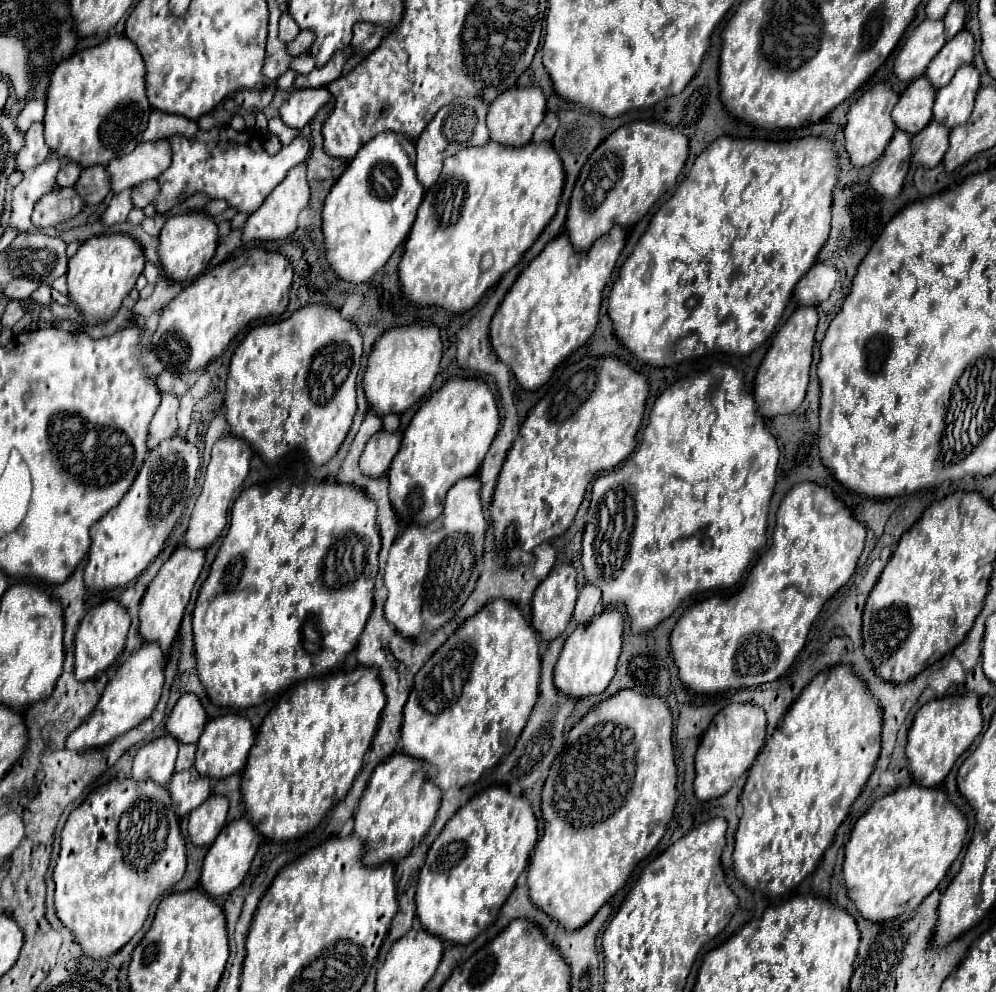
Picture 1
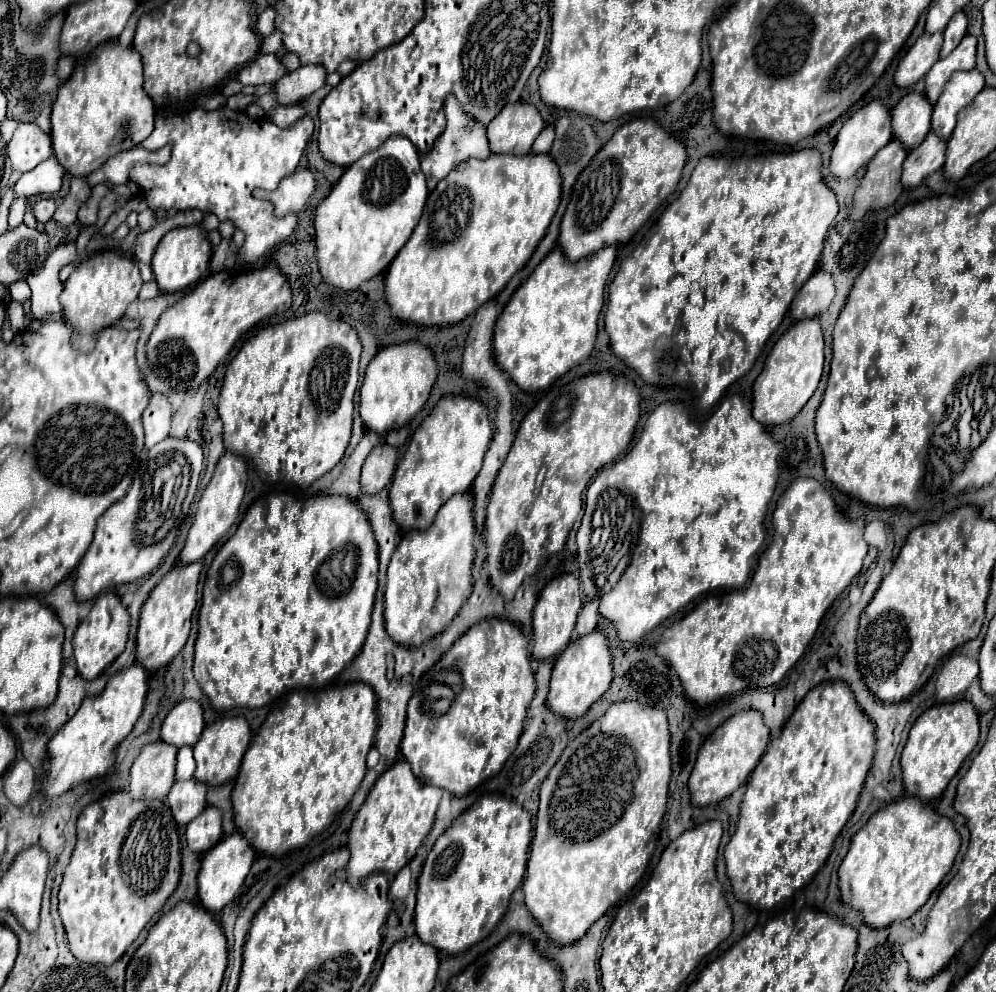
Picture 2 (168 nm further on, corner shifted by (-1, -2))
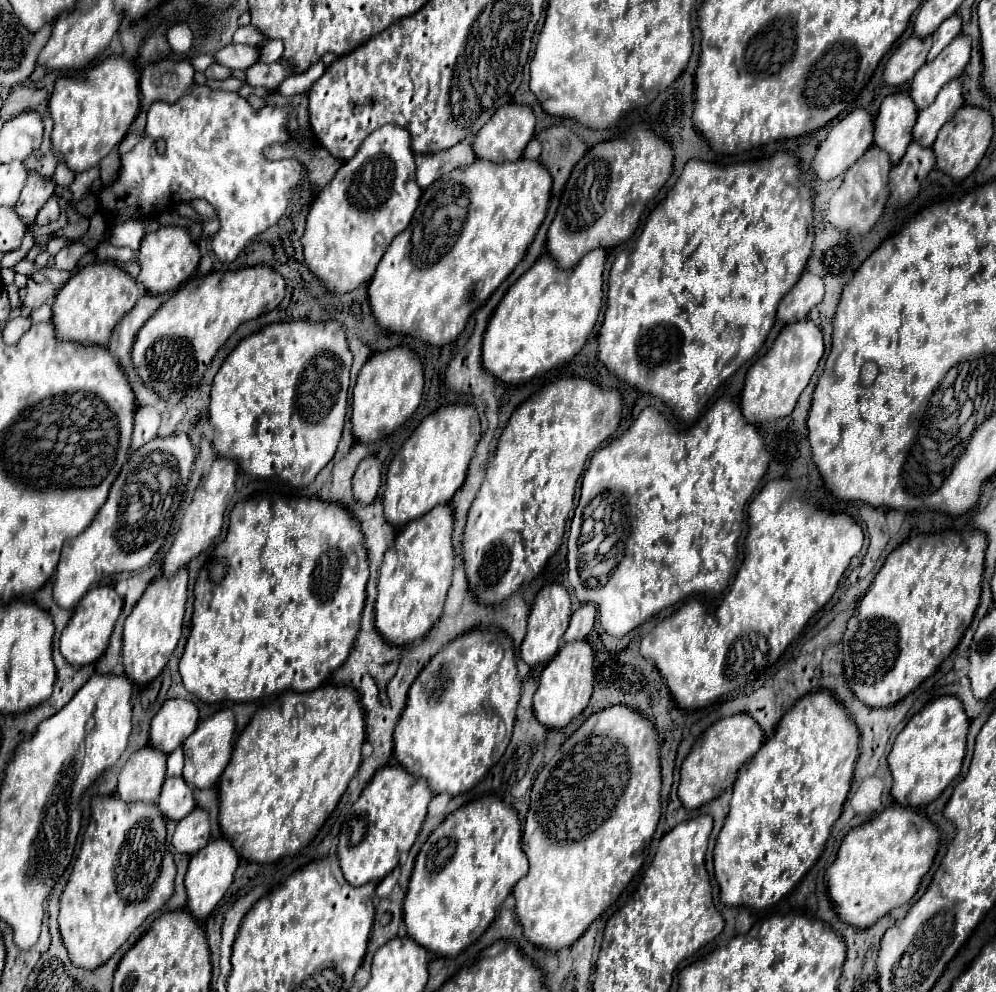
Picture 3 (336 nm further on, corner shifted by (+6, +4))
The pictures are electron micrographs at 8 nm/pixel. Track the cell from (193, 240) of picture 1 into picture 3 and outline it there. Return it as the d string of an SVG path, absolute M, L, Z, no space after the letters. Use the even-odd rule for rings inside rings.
M159 227L157 231L147 233L141 241L141 249L139 249L141 273L137 281L153 295L175 291L189 277L193 277L193 273L197 271L199 259L201 259L201 253L193 243L191 235L183 227Z

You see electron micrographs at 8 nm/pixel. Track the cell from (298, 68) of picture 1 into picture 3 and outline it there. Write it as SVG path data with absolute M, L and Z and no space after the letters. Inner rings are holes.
M265 41L261 45L261 61L273 63L283 55L283 41Z

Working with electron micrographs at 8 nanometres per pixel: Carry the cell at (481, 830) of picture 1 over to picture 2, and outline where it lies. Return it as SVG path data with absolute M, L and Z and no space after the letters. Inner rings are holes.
M486 795L478 799L470 809L466 809L438 837L422 867L422 873L418 879L416 913L414 913L418 939L422 939L422 943L430 943L432 947L448 955L458 955L468 947L472 947L474 943L486 939L494 931L502 915L506 913L510 895L520 887L524 879L530 841L532 841L530 813L524 807L516 805L514 801L508 801L496 795Z

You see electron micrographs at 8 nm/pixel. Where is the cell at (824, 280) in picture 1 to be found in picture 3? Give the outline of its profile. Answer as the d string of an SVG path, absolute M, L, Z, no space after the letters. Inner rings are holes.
M805 271L797 285L779 301L777 319L783 323L795 323L807 317L807 313L823 299L823 279Z

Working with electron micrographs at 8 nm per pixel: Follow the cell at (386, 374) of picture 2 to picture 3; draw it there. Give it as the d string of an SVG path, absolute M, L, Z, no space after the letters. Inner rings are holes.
M391 347L387 351L373 353L361 367L353 389L351 423L357 441L373 443L391 435L401 423L405 423L421 403L423 383L421 359L409 347Z

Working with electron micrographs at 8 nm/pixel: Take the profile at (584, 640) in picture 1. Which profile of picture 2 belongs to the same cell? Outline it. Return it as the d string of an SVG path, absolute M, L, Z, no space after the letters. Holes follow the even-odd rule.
M592 631L590 635L572 641L566 651L556 659L550 679L550 693L548 693L548 709L558 713L564 719L580 719L590 705L606 693L612 679L612 653L606 645L606 637L600 631Z

